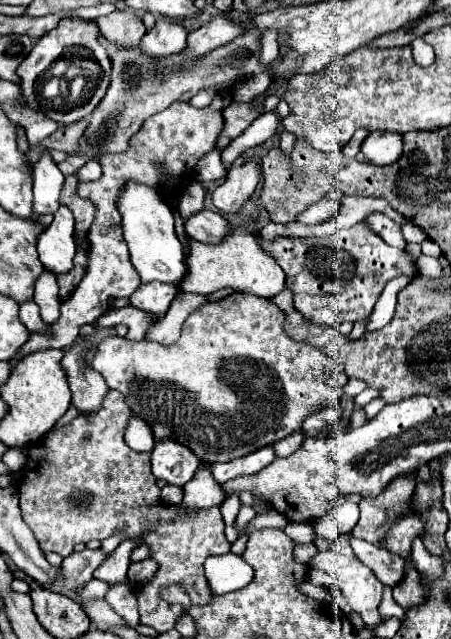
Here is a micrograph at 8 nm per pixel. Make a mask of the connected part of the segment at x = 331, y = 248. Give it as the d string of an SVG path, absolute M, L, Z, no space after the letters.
M356 223L354 227L340 229L330 239L278 239L268 245L270 255L286 273L286 287L294 293L294 307L310 317L314 323L338 327L344 321L358 321L370 315L374 303L378 301L388 279L408 273L412 269L410 257L404 249L390 247L384 243L368 225Z

